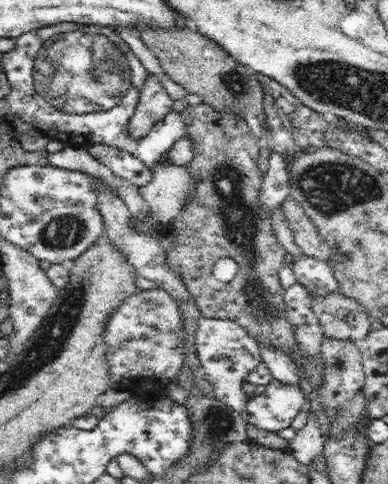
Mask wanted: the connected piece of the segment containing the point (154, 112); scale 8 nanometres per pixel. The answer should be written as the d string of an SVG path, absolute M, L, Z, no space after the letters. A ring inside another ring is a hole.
M148 73L140 88L140 98L129 122L129 136L134 140L146 136L158 120L162 120L173 110L173 102L158 77Z

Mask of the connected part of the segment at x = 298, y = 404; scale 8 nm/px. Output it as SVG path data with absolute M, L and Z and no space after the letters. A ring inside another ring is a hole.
M272 379L260 395L252 395L240 412L247 424L254 424L268 432L290 427L304 406L304 393L298 384L290 386Z

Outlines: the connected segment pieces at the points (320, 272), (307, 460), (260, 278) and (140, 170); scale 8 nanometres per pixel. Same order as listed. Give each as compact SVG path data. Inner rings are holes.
M303 254L294 259L293 270L297 282L312 296L326 296L339 290L338 281L326 261Z
M310 410L306 425L295 434L288 444L298 462L309 465L323 452L327 440L322 437L321 430L314 419L314 413Z
M207 101L196 106L190 104L182 112L181 118L187 126L186 135L194 147L194 156L185 167L193 178L193 191L178 216L173 218L174 246L167 255L168 265L173 272L181 275L187 290L191 293L201 316L216 319L230 319L237 322L259 344L275 346L282 351L299 350L294 337L294 327L286 317L287 307L284 303L285 289L282 288L279 271L285 262L286 250L277 242L272 228L270 211L260 205L260 186L263 172L258 168L259 152L263 141L256 137L244 117L231 110L216 110ZM222 257L230 257L238 264L238 273L234 278L214 291L206 283L216 262Z
M100 143L90 146L88 150L98 162L107 166L116 176L120 176L136 186L144 186L152 180L152 170L125 150Z

